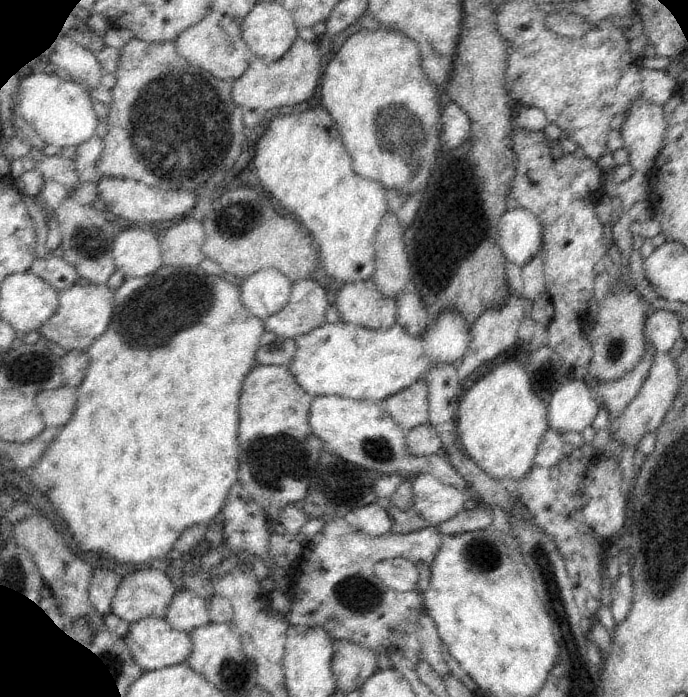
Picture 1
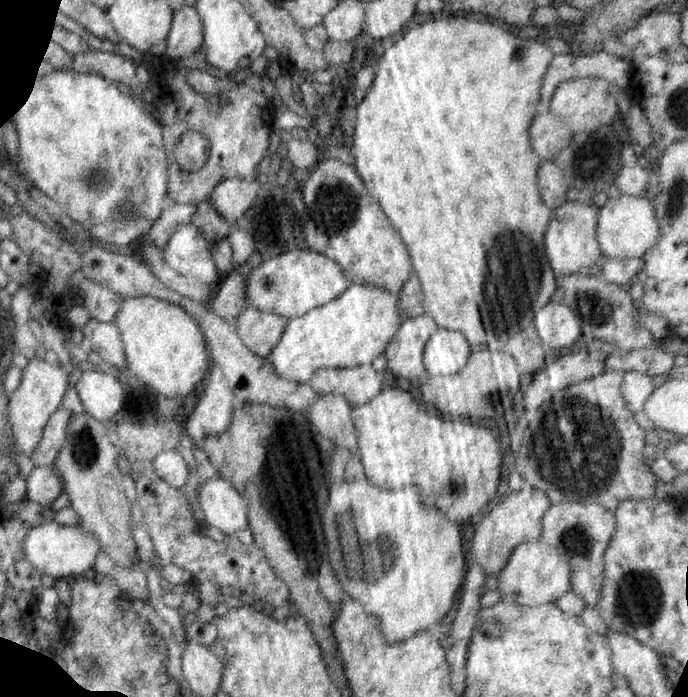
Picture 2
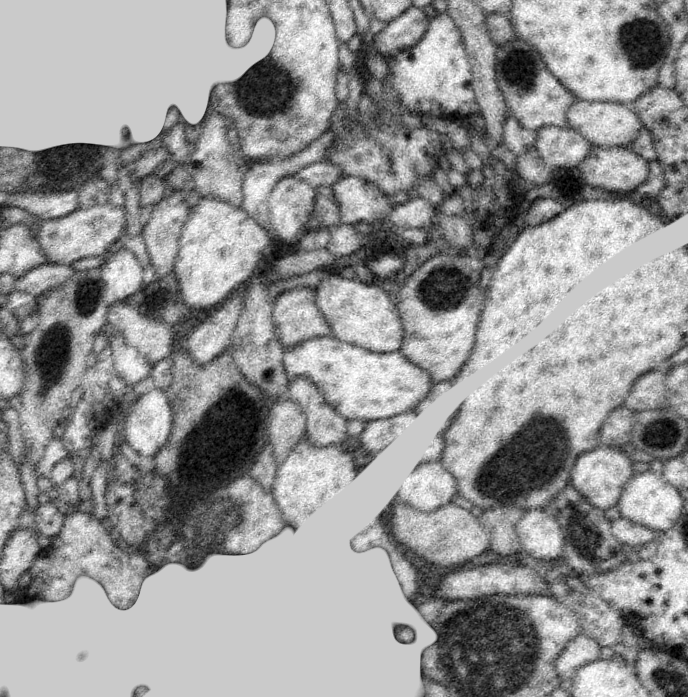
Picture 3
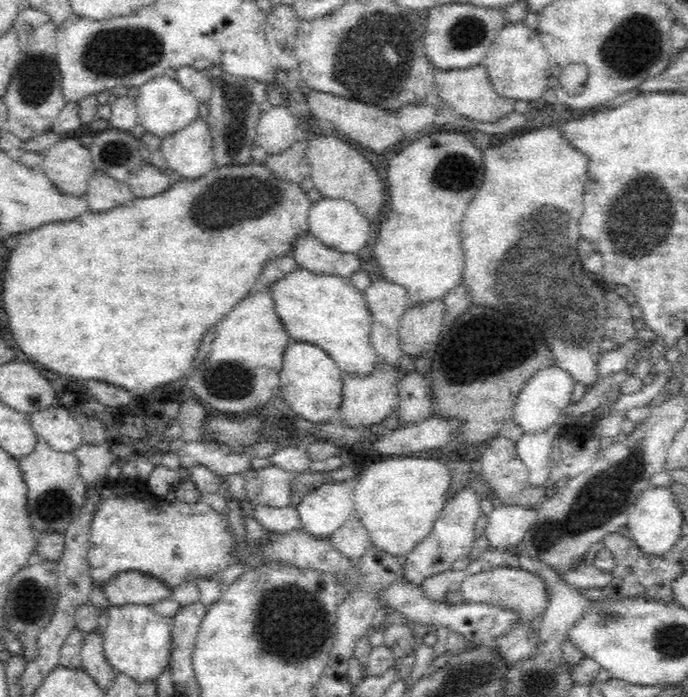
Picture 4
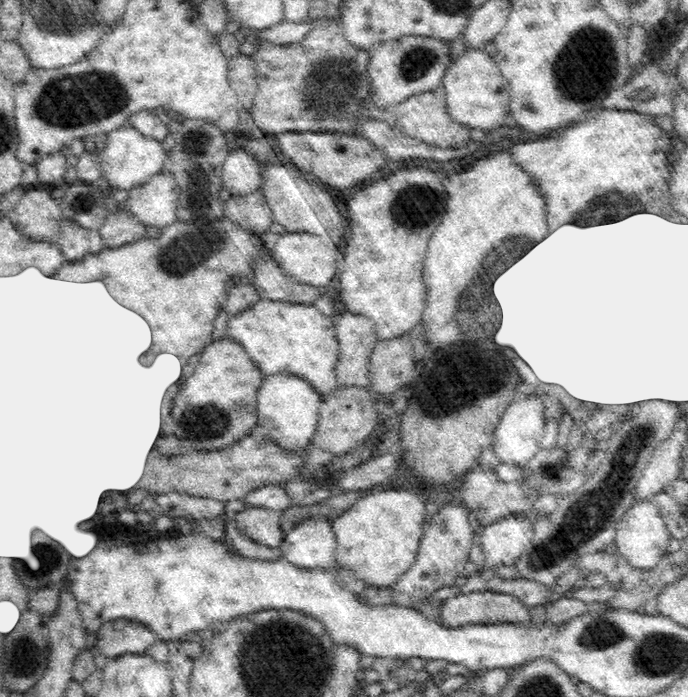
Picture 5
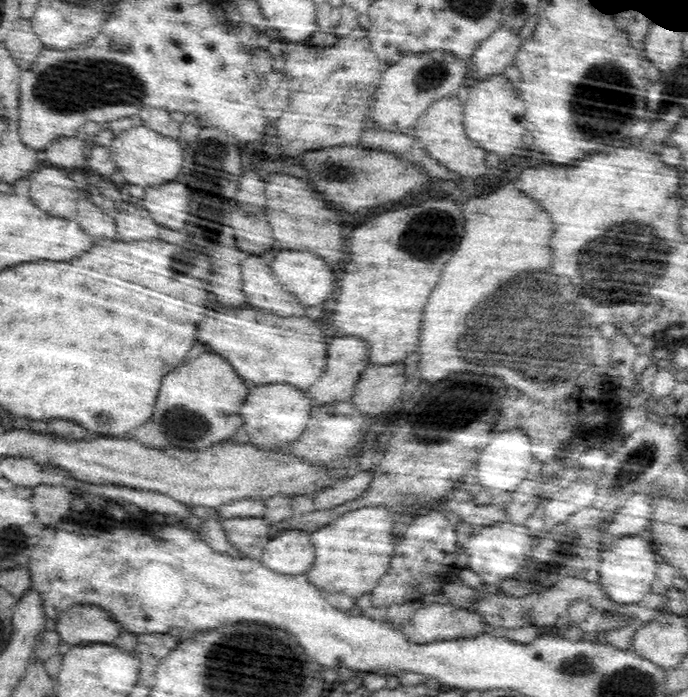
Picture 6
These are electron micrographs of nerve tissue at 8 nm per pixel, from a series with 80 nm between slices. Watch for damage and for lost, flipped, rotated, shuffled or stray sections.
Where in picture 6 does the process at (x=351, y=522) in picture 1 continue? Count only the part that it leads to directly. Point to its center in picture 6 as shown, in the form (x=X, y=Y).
(x=248, y=535)

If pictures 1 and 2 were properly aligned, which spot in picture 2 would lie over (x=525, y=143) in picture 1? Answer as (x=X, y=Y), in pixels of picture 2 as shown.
(x=270, y=597)

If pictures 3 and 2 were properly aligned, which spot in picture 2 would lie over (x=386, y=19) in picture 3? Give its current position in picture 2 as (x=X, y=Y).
(x=159, y=38)

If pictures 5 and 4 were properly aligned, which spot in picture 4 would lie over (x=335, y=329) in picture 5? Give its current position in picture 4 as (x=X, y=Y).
(x=360, y=296)

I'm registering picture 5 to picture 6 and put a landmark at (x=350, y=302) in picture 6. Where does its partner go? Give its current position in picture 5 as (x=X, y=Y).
(x=345, y=279)

